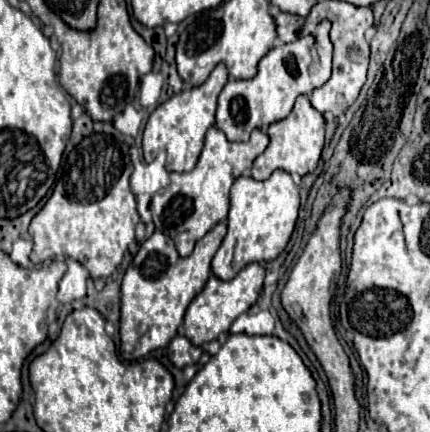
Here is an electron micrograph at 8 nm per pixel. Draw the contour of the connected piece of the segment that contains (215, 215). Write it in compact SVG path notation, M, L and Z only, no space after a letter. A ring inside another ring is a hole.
M212 126L206 132L204 150L196 168L182 174L170 174L170 186L152 202L152 220L156 230L164 230L174 240L176 250L182 258L190 256L194 244L202 236L206 236L218 222L226 220L230 210L230 186L236 178L240 178L246 170L252 168L254 160L266 150L268 142L270 140L262 130L254 130L248 142L230 142L226 140L222 130Z

